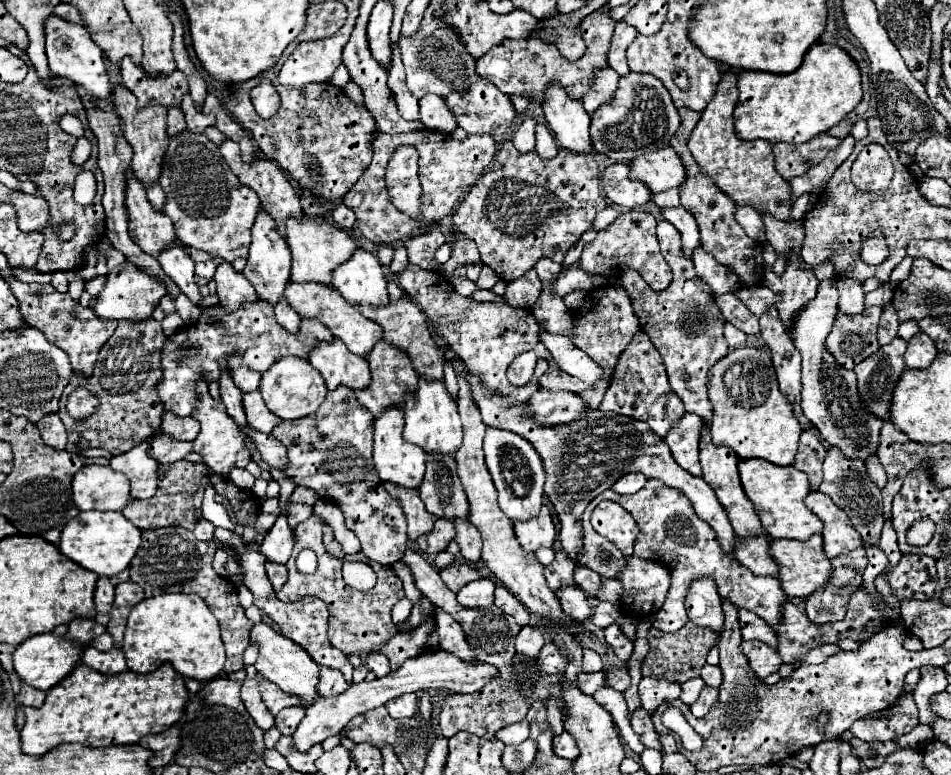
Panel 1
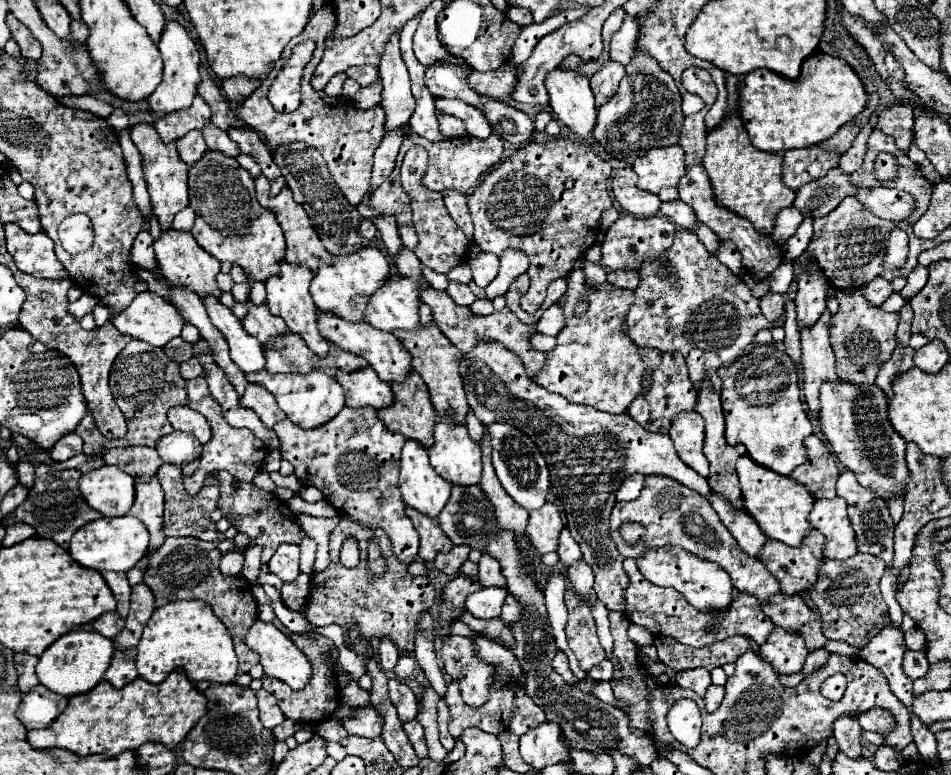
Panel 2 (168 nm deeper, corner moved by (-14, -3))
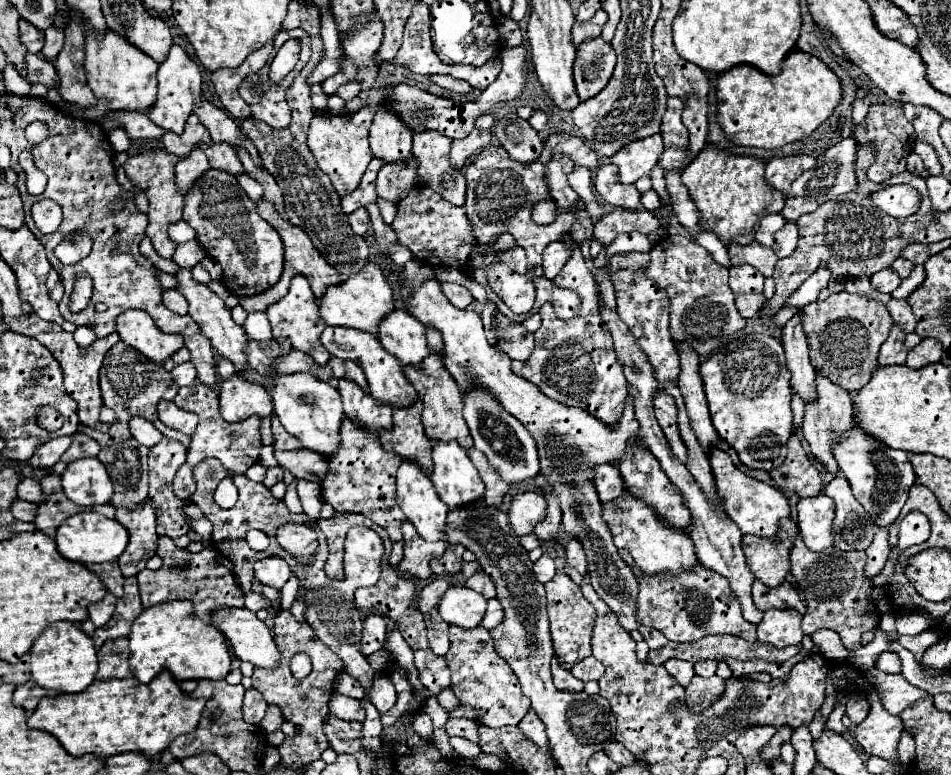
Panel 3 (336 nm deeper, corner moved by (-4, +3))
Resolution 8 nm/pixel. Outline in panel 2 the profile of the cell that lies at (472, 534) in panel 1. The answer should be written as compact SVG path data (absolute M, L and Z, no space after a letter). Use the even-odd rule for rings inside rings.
M489 555L481 557L477 581L481 583L481 587L505 587L505 579L501 575L501 567L493 557L489 557Z

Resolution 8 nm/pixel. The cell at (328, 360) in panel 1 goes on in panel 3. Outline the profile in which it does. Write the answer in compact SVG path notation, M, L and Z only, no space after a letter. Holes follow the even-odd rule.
M349 379L339 381L339 393L343 399L345 415L355 419L357 425L363 425L373 433L377 433L383 427L391 429L393 419L391 419L391 407L387 403L381 405L381 401L373 399L355 381Z

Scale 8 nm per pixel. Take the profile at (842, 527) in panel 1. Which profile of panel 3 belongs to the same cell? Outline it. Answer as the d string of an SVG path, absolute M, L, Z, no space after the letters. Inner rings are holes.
M821 493L817 497L799 499L797 523L799 531L803 531L803 541L811 551L823 551L835 545L833 517L835 517L835 505L831 497L825 497Z

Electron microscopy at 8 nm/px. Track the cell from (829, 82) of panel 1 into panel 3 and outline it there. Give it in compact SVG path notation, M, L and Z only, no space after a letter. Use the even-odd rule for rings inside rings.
M791 51L779 75L765 75L753 65L737 65L717 81L719 123L735 145L777 149L811 135L839 105L841 79L817 57Z

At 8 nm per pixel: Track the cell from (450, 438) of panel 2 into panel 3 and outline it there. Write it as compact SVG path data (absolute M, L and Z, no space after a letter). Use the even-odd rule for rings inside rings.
M433 441L431 481L449 509L477 501L485 493L485 483L457 441Z

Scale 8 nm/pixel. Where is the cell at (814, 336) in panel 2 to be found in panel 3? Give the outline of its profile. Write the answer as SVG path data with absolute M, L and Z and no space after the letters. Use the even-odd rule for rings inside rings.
M817 371L815 393L817 393L817 397L813 401L805 401L805 417L803 417L801 431L811 447L811 453L827 467L827 471L837 473L839 469L837 469L837 463L833 461L833 453L831 453L831 441L833 441L831 431L839 433L839 431L851 429L851 425L853 425L853 399L851 399L849 391L841 389L837 383L829 381L819 371Z

